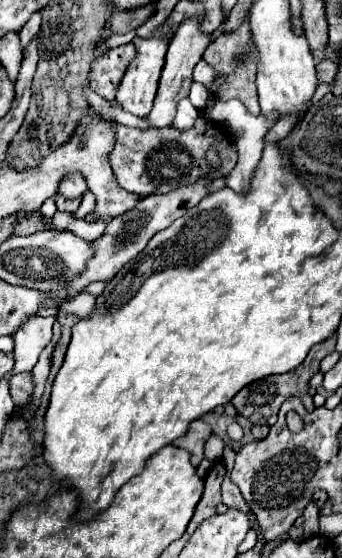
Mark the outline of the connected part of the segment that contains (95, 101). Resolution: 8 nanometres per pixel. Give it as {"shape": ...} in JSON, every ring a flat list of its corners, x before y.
{"shape":[[88,82,84,84,84,95,90,103,91,109,98,115,110,118,122,123,123,125,140,128,142,130,150,129,149,122,145,118,139,118,131,113,122,110,115,102,105,101,97,93,91,90]]}

